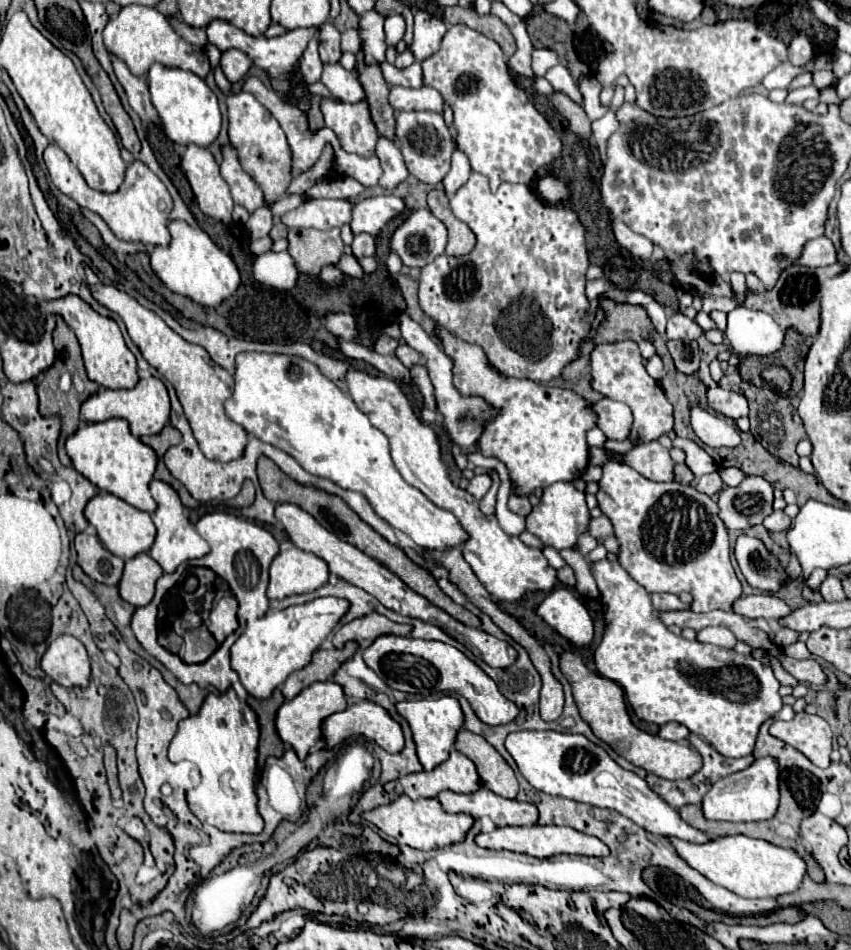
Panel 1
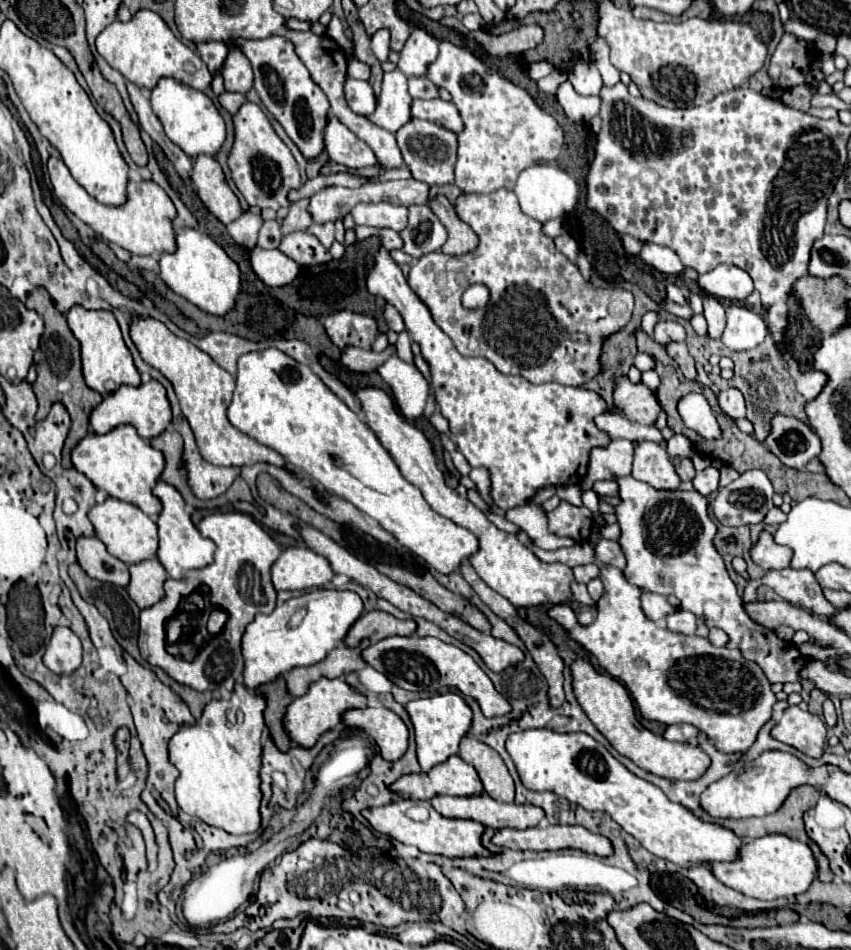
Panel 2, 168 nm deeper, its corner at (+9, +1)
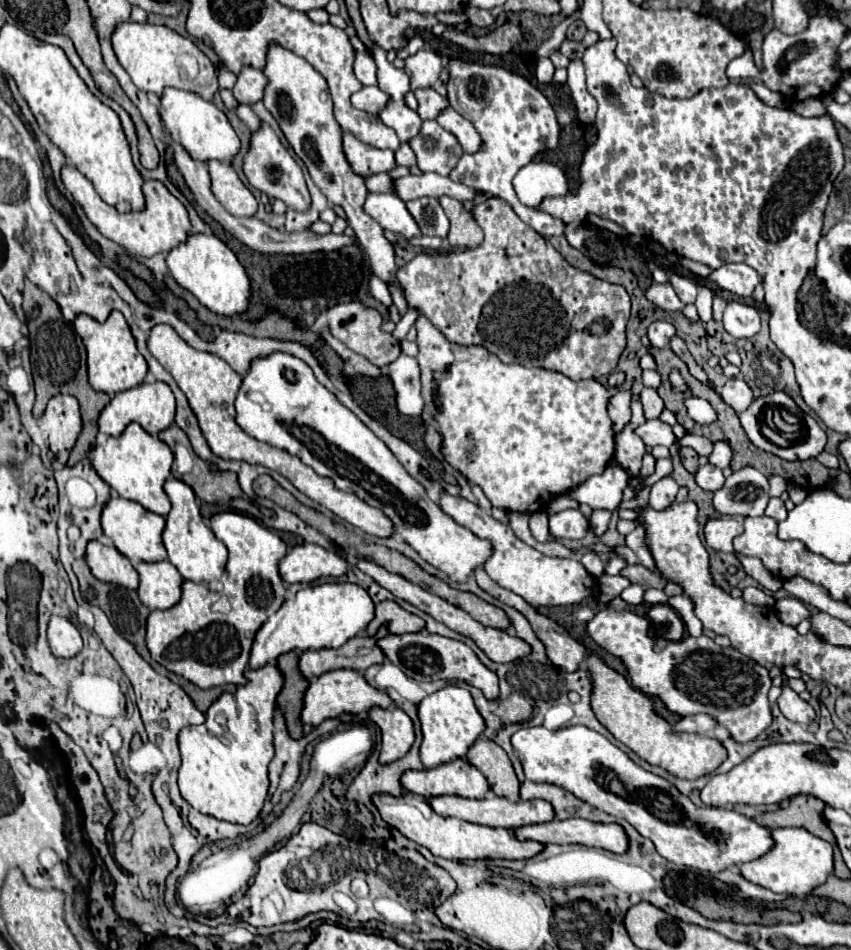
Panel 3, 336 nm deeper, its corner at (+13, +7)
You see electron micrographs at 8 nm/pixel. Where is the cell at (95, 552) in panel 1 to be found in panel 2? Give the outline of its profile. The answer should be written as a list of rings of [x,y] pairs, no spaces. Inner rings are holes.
[[[80,537],[76,543],[80,567],[98,581],[108,581],[118,587],[126,587],[130,581],[128,565],[112,557],[106,545],[98,537]]]

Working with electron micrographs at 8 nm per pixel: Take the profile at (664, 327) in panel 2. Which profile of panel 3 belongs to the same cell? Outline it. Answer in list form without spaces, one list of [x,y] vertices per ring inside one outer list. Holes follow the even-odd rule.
[[[654,321],[648,327],[648,339],[654,347],[668,347],[668,341],[676,333],[674,325],[670,321]]]

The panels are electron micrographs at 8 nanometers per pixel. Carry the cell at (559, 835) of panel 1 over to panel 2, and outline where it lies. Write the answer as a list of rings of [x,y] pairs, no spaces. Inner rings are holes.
[[[544,817],[536,827],[530,829],[500,829],[494,837],[492,843],[498,847],[506,849],[532,849],[532,851],[556,851],[556,849],[580,849],[584,853],[594,853],[600,857],[608,857],[614,853],[612,843],[604,835],[596,835],[582,825],[550,825]]]

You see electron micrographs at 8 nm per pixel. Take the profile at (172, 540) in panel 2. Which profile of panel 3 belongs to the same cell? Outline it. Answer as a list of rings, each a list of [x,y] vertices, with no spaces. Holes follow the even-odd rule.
[[[168,477],[168,481],[164,483],[164,491],[172,503],[172,509],[166,517],[166,527],[162,533],[168,561],[180,571],[184,579],[194,583],[208,583],[212,591],[220,591],[222,589],[220,577],[224,573],[224,565],[228,559],[226,545],[220,539],[216,539],[216,535],[208,525],[204,525],[200,517],[200,509],[196,505],[194,491],[186,483],[182,483],[180,479]]]

